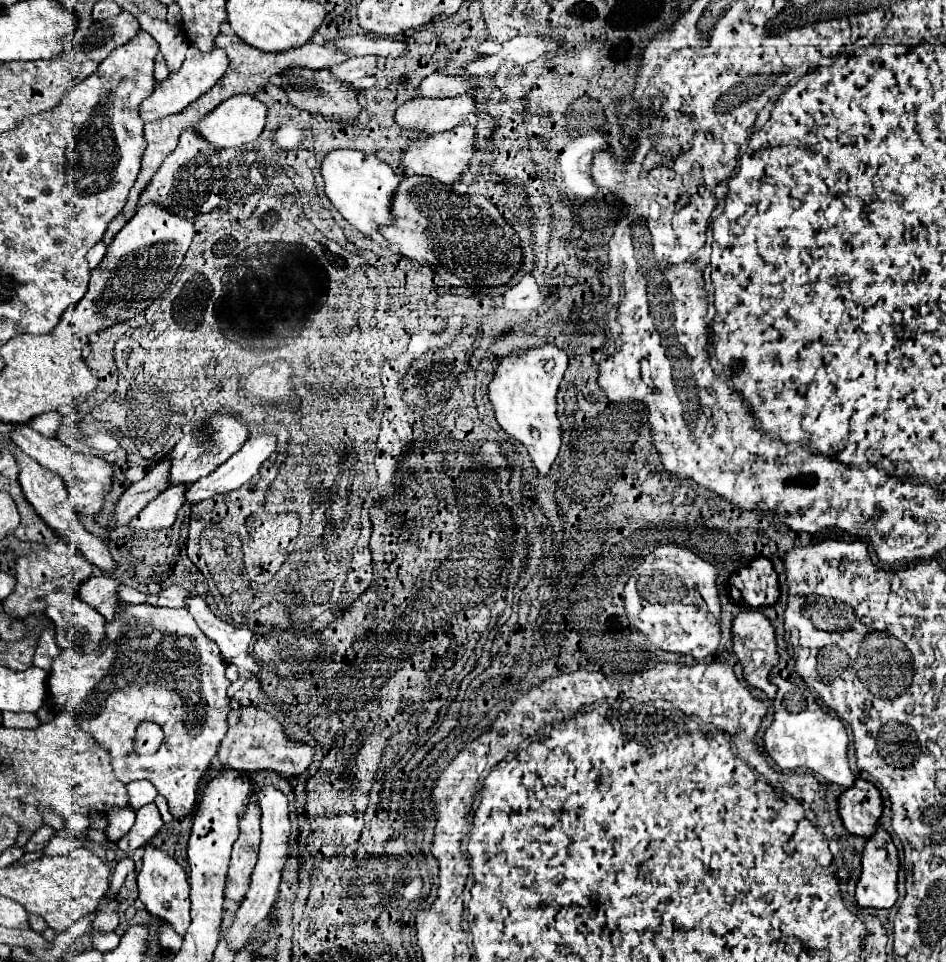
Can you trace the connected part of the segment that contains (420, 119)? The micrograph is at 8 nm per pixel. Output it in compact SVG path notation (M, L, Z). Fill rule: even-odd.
M472 95L446 99L410 99L394 111L394 123L422 133L450 131L462 123L476 123Z

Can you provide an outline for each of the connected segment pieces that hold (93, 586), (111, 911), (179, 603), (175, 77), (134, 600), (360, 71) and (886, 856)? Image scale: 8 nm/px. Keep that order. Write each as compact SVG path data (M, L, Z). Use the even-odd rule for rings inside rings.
M92 575L86 579L80 589L78 597L84 599L88 605L92 605L98 613L102 613L106 619L112 619L112 613L116 613L116 607L120 607L120 599L116 597L116 581L106 575Z
M110 899L110 903L106 907L102 907L100 915L96 917L94 927L102 929L102 931L114 931L118 927L118 913L116 913L116 909L118 909L116 899Z
M172 585L156 595L156 603L164 605L164 607L184 607L184 597L188 597L188 595L190 593L184 587Z
M190 47L182 67L178 71L170 73L164 81L156 81L152 95L142 101L142 105L140 105L142 121L150 123L150 121L156 121L156 119L164 119L168 115L180 113L184 107L188 107L192 101L196 101L200 95L204 95L224 75L226 65L228 65L228 57L222 49L214 49L214 51L204 53L196 47Z
M123 584L118 585L118 597L132 604L146 603L146 595L144 593Z
M356 57L356 59L348 59L348 61L344 61L344 63L332 65L332 67L330 67L330 73L332 73L336 79L344 81L344 83L352 83L354 79L366 75L366 69L364 69L364 65L362 65L362 57Z
M878 825L874 835L870 835L866 839L866 845L862 851L862 873L856 883L858 905L860 907L874 907L874 909L890 909L898 899L896 881L898 881L898 851L896 851L888 831Z

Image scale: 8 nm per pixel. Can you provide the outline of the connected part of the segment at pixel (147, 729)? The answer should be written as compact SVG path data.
M142 721L136 727L136 735L134 735L134 751L140 753L154 753L158 751L160 743L162 743L162 727L158 723L152 721Z

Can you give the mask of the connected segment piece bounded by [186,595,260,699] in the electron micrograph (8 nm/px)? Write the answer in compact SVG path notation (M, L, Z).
M190 595L186 599L186 605L194 613L194 621L204 631L204 635L208 635L220 647L224 659L232 661L238 667L239 679L228 687L228 697L232 699L245 684L246 679L256 677L260 671L256 661L248 655L248 643L252 639L252 631L246 627L236 629L236 627L230 627L228 623L220 621L208 609L206 601L198 595Z

